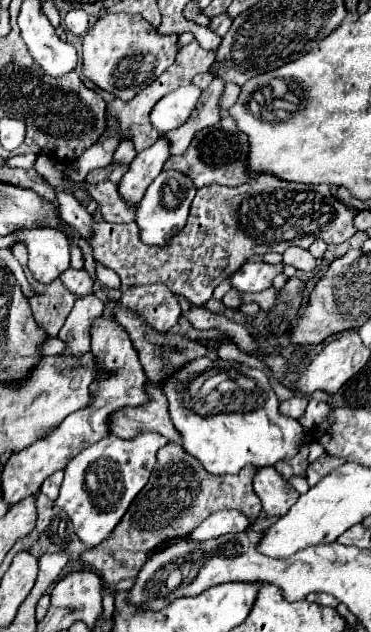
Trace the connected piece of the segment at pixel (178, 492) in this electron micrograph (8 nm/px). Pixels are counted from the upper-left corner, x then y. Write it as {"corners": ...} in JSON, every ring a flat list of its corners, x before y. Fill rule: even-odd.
{"corners":[[167,444,157,452,157,462,151,472,147,486,137,494,135,502,131,502,127,514,121,518,119,526,105,538,99,546,85,550,79,560,91,564,101,572,101,576,109,584,117,584,125,578,135,578,143,564,147,562,147,554,171,540,191,534,205,518,219,510,241,510,251,520,261,512,261,500,251,490,251,478,255,476,255,466,245,466,235,476,213,476,195,462,195,458,187,456,181,444]]}

